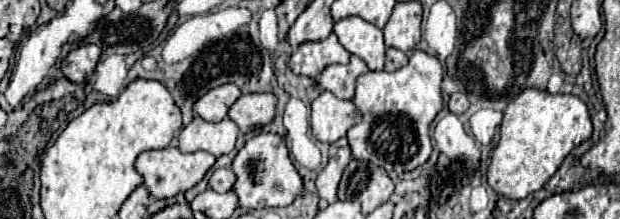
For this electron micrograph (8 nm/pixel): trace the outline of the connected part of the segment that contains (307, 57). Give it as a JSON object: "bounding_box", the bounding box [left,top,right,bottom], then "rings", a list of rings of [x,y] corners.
{"bounding_box":[289,33,349,77],"rings":[[[331,33],[325,41],[299,45],[289,59],[293,73],[305,77],[317,77],[331,63],[349,63],[349,53],[337,41],[335,33]]]}

